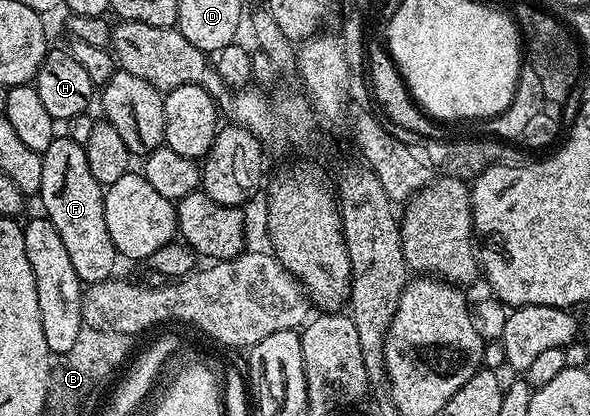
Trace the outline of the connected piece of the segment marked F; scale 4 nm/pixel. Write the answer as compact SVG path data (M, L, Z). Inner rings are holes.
M55 137L53 144L49 144L42 155L41 188L37 195L38 201L43 201L42 213L61 235L73 264L73 272L77 272L80 283L103 282L116 273L115 258L117 259L109 227L105 225L104 187L93 180L93 172L89 172L89 160L85 160L83 146L71 138Z

